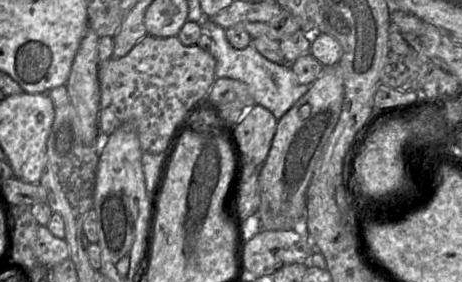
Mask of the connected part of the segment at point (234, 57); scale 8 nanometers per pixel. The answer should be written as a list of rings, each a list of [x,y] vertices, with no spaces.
[[[204,18],[200,24],[202,30],[207,31],[212,40],[210,53],[216,62],[215,77],[230,78],[245,83],[255,104],[268,109],[277,120],[310,89],[311,84],[302,84],[297,80],[290,65],[269,61],[251,44],[245,49],[235,49],[226,39],[226,30],[212,22],[210,18]]]

